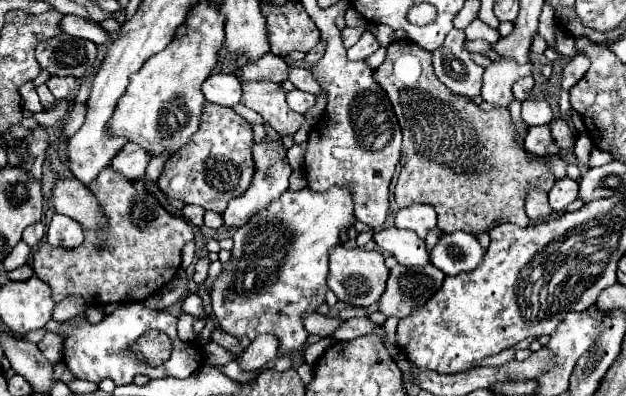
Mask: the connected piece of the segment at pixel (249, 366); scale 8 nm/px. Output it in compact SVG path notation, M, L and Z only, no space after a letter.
M270 334L258 336L238 358L238 364L242 370L262 370L278 356L278 338Z

